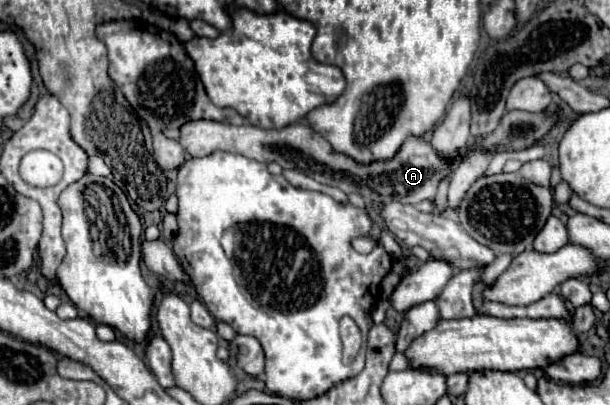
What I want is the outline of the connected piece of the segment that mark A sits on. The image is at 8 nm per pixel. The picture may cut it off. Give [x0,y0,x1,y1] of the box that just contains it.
[179,121,465,205]

